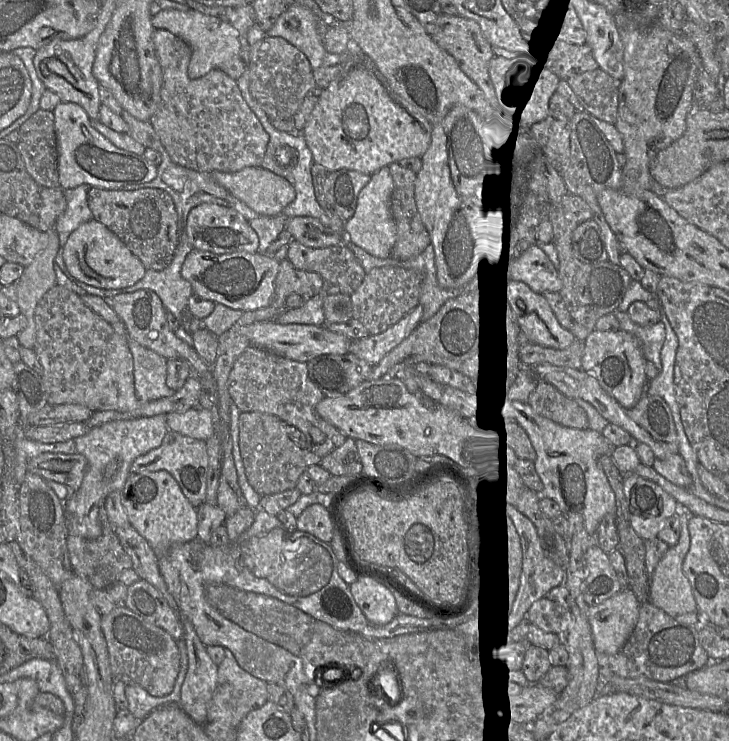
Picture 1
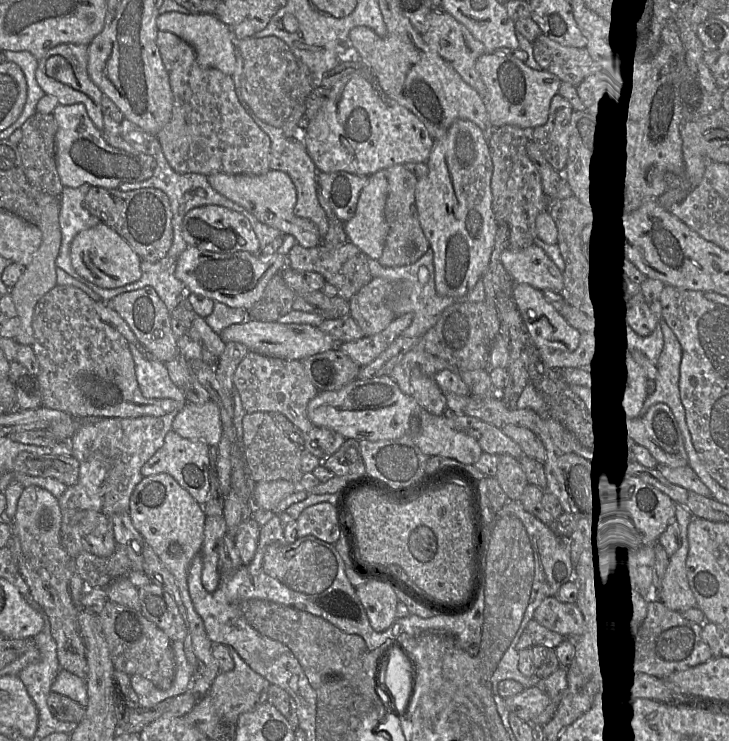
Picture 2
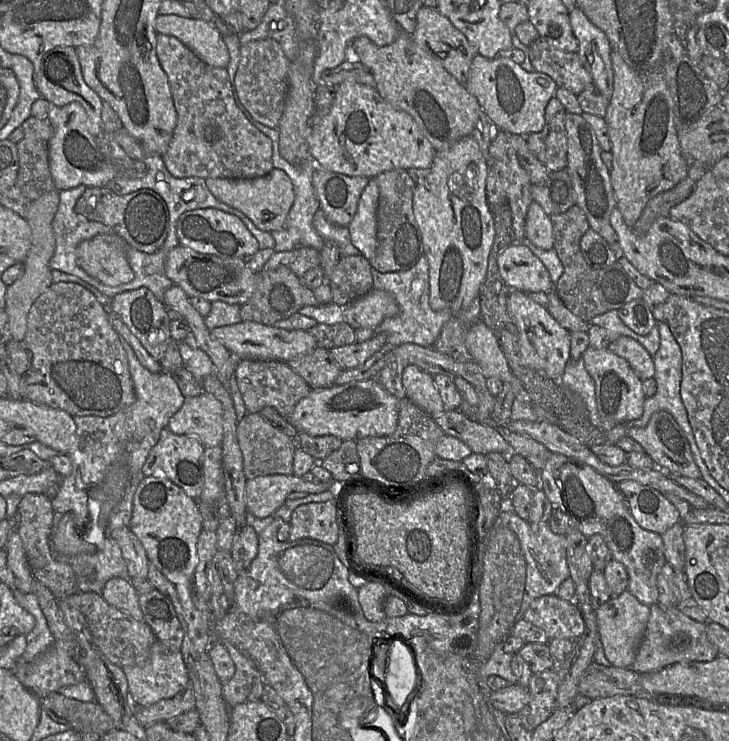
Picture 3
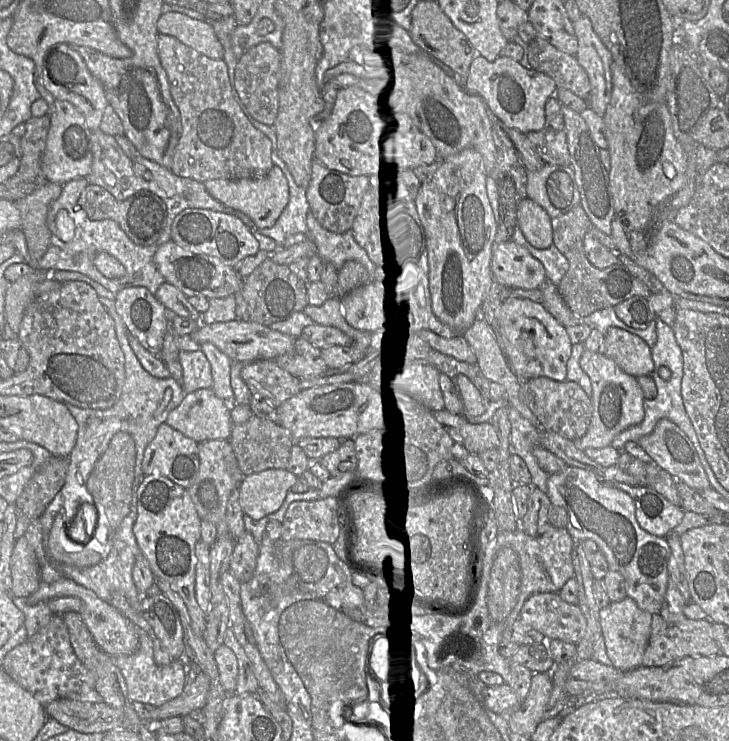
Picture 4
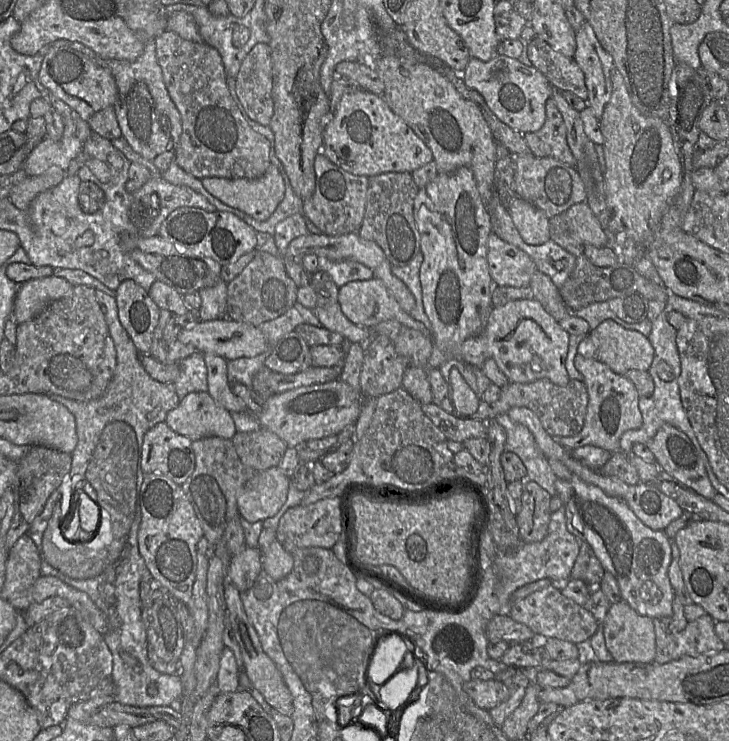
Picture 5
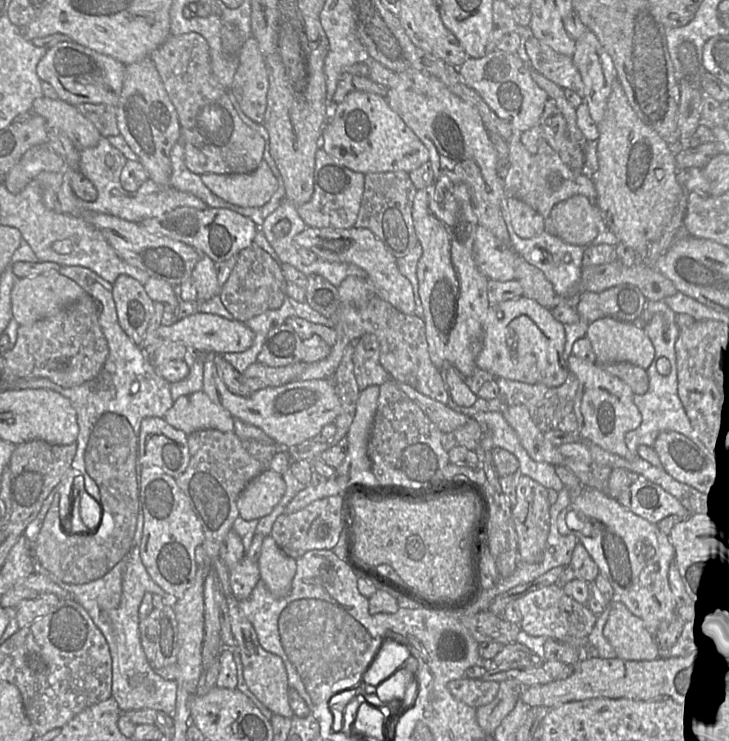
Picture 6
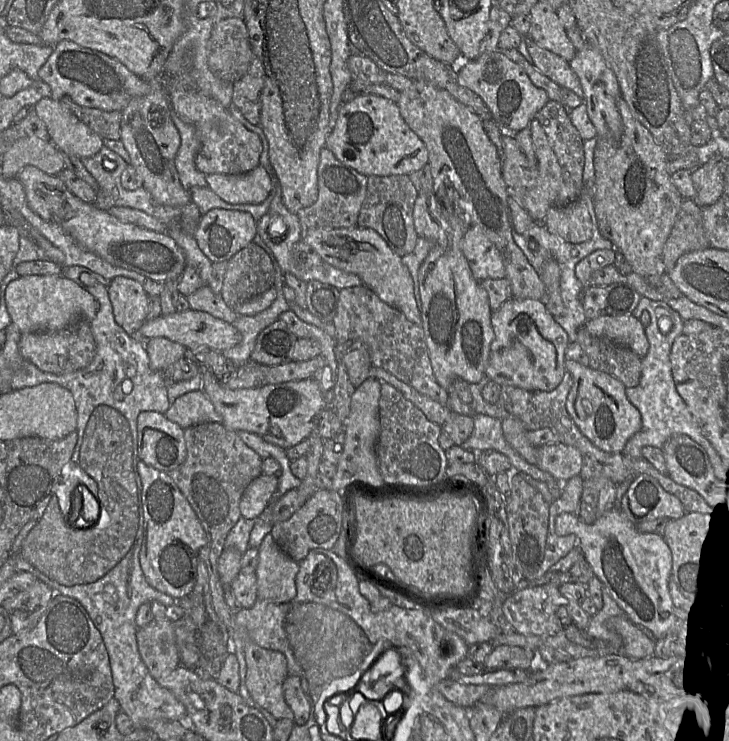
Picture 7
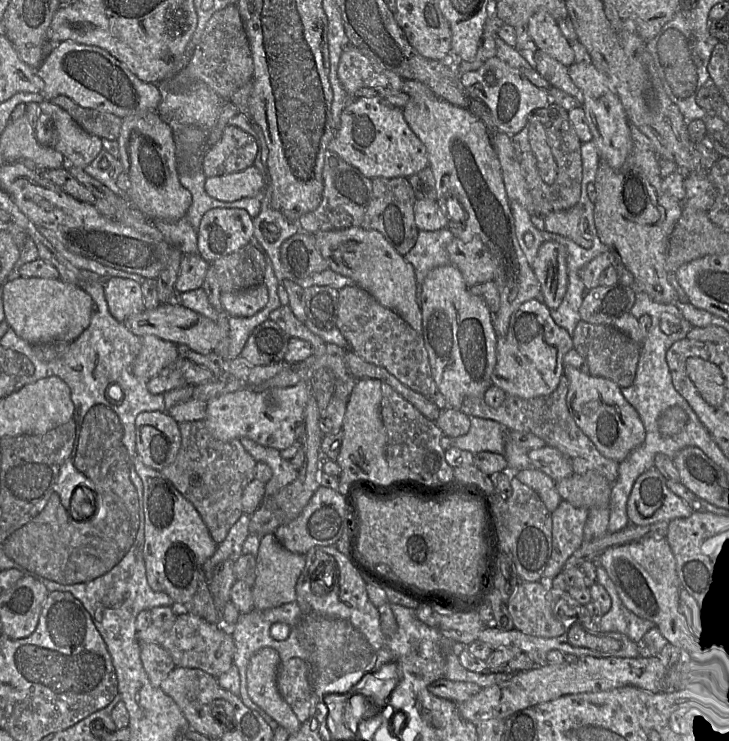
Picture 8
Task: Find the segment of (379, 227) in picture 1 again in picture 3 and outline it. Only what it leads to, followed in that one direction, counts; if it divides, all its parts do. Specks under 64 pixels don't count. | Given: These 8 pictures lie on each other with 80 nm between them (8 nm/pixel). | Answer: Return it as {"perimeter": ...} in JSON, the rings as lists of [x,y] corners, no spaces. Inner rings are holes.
{"perimeter":[[[369,178],[358,203],[357,211],[348,225],[353,246],[370,261],[377,249],[377,207],[379,187],[375,178]]]}

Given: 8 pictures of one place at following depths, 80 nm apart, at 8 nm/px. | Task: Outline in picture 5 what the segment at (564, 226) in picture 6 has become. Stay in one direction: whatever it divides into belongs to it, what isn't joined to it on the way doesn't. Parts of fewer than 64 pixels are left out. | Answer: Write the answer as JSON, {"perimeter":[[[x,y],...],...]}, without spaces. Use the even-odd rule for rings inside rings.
{"perimeter":[[[586,201],[572,205],[564,215],[570,233],[577,241],[597,247],[609,245],[607,235]]]}

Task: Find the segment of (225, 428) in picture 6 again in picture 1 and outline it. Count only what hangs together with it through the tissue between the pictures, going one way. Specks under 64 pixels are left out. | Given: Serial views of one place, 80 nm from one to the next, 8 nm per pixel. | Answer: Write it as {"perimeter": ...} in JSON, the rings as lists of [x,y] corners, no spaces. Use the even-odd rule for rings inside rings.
{"perimeter":[[[193,407],[185,412],[170,412],[166,416],[168,429],[182,435],[206,441],[215,433],[212,413],[208,409]]]}

